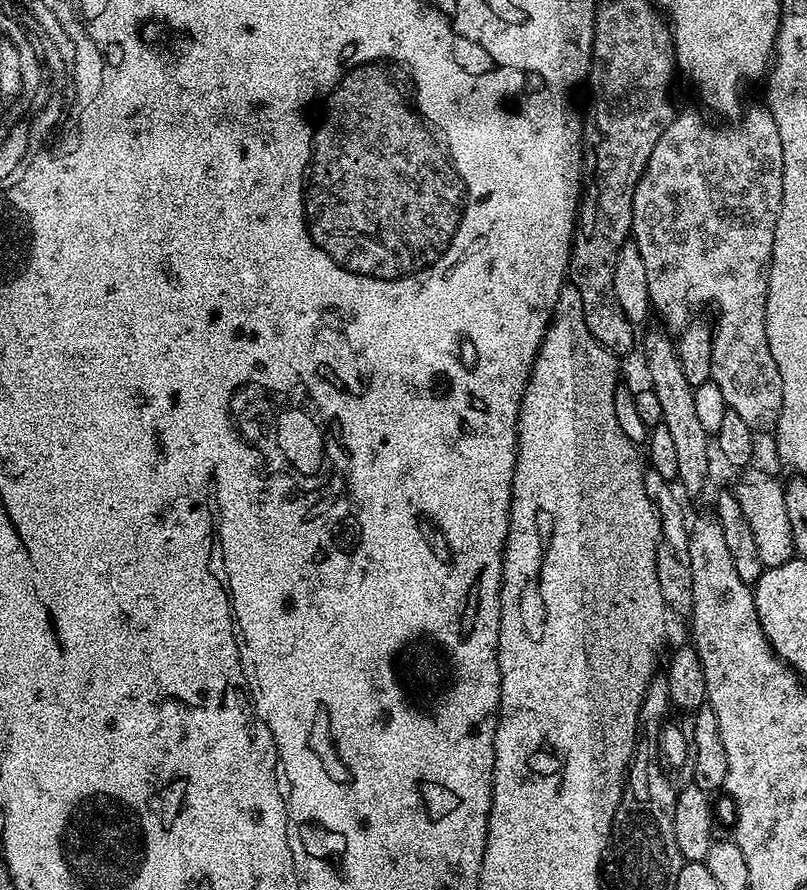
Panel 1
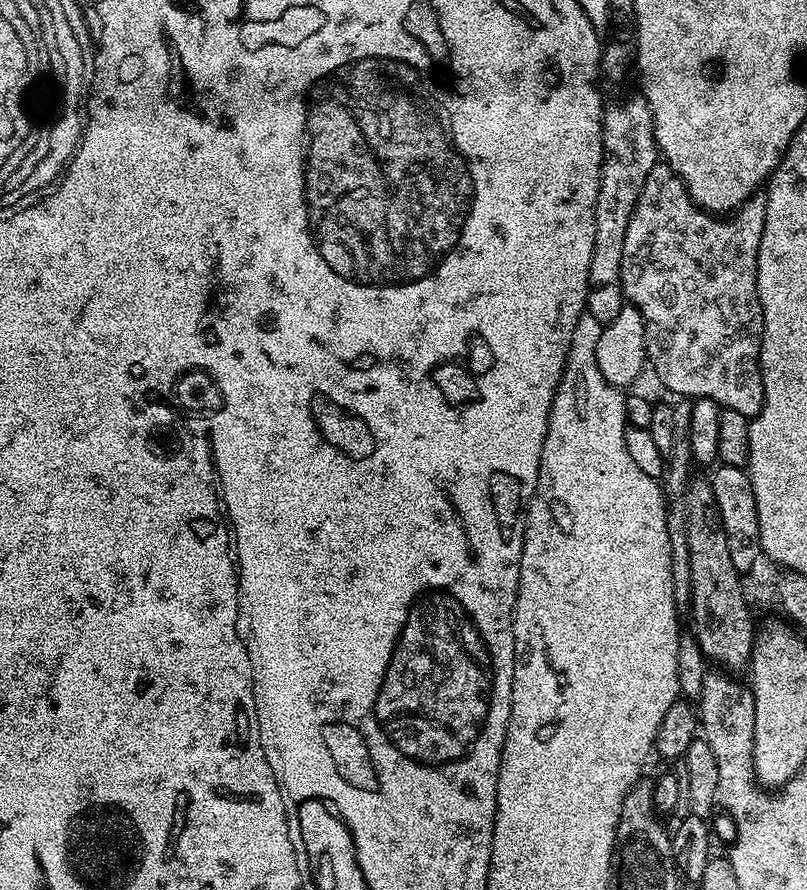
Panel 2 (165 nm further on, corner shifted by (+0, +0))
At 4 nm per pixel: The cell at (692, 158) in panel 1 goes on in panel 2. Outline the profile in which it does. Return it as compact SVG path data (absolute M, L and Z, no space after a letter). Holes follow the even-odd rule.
M657 162L654 170L646 178L642 192L638 194L638 202L634 206L634 214L630 214L630 224L626 226L626 242L622 246L622 270L620 285L624 291L625 301L641 312L645 322L645 346L647 348L647 363L657 372L665 384L667 391L680 398L699 398L713 400L721 409L738 410L738 414L749 418L757 416L762 410L764 387L760 373L760 339L762 338L762 322L764 308L758 298L758 246L762 242L762 230L766 226L767 195L751 196L741 208L731 214L713 214L699 208L690 198L688 188L674 174L674 170L663 162Z

